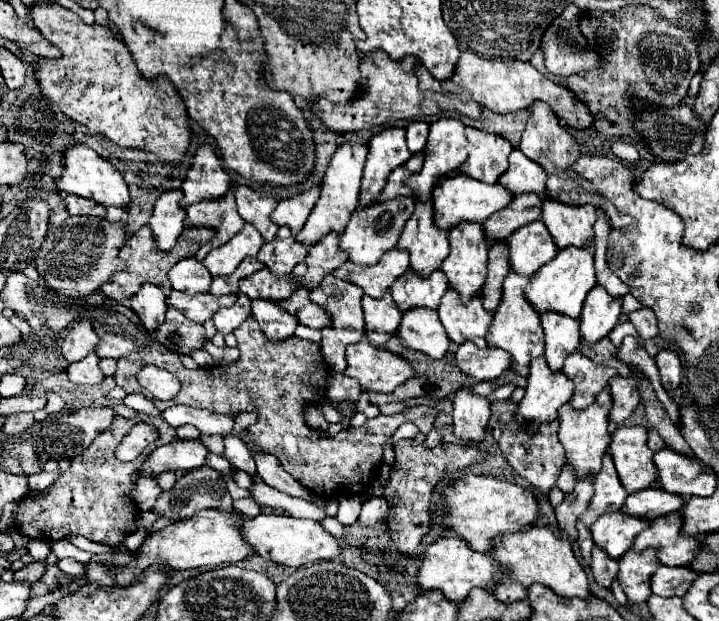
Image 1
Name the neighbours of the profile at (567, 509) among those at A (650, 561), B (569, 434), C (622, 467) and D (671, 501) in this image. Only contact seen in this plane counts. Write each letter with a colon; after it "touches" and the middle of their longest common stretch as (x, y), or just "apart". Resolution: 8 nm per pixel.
A: apart
B: touches (585, 477)
C: apart
D: apart

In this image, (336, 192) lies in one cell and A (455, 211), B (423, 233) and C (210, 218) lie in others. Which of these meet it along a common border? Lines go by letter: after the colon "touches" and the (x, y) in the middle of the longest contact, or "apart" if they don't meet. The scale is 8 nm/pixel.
A: apart
B: apart
C: apart

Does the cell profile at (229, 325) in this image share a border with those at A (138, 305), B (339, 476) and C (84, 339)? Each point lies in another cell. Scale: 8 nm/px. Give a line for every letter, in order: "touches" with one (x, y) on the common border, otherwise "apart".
A: apart
B: touches (241, 323)
C: apart

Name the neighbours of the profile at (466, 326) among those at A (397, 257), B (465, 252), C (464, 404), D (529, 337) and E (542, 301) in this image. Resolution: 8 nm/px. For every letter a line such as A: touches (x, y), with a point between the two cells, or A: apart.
A: apart
B: touches (459, 295)
C: apart
D: touches (488, 330)
E: apart

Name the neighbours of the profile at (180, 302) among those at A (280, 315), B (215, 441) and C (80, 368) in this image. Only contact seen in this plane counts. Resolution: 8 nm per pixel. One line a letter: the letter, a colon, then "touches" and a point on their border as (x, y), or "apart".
A: apart
B: apart
C: apart

